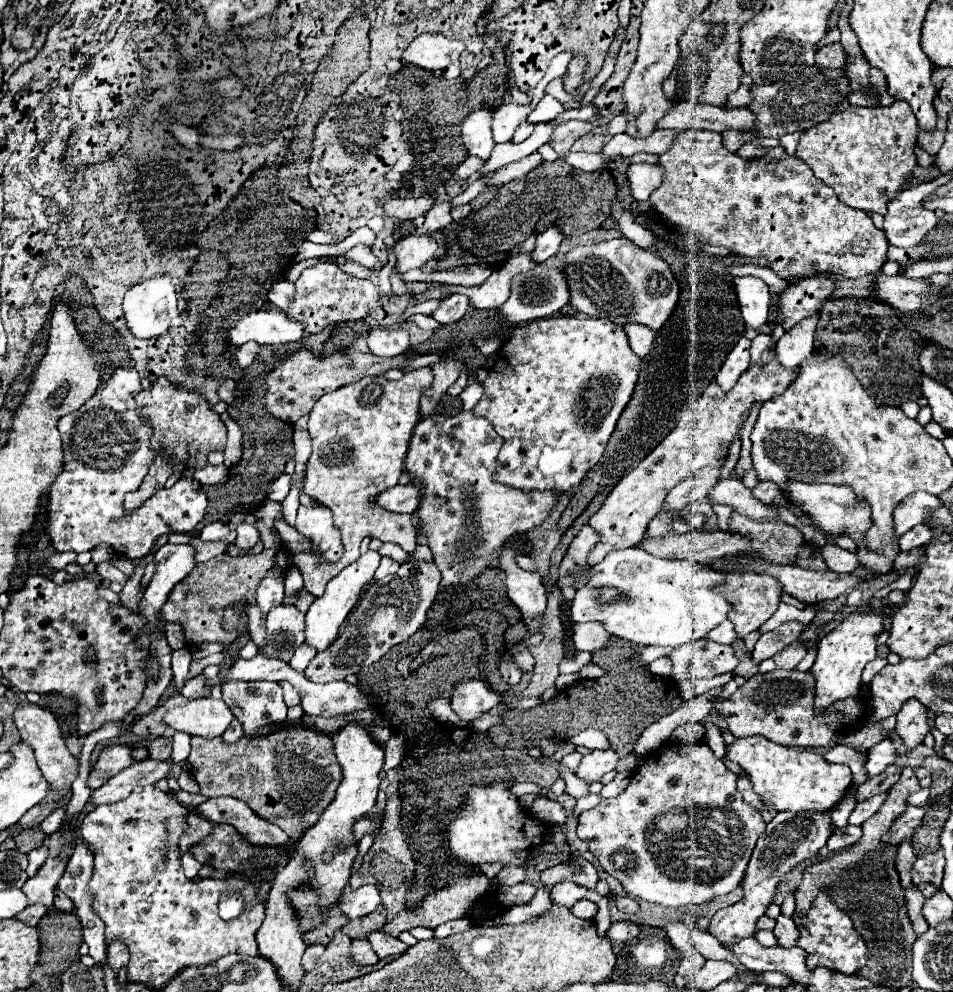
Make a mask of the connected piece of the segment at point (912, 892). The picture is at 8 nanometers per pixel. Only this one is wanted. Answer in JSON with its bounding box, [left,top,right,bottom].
[905,886,929,936]

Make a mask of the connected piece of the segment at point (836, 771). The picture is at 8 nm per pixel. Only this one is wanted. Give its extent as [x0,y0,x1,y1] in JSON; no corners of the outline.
[727,736,851,812]

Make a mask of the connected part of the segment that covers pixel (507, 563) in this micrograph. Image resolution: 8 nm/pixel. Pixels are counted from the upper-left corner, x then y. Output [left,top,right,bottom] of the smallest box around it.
[499,548,547,630]

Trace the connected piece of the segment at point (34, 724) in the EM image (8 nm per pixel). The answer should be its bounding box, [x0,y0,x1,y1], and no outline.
[13,702,77,790]

